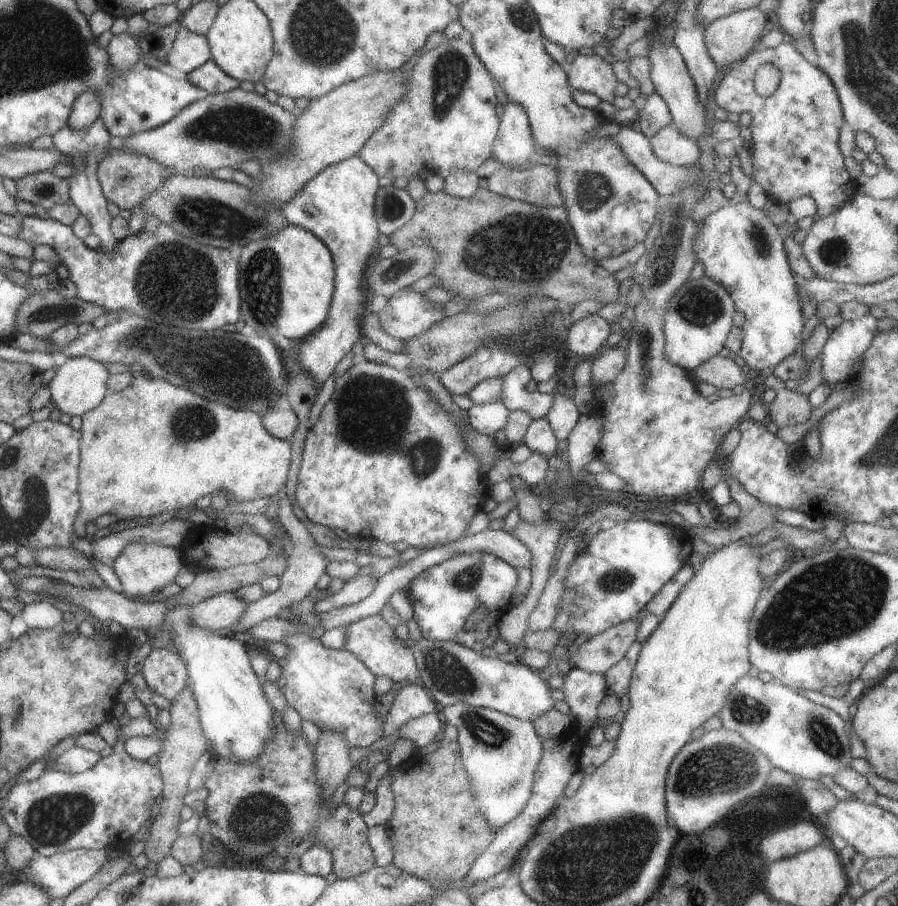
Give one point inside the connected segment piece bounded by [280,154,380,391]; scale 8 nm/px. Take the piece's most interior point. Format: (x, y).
(337, 205)

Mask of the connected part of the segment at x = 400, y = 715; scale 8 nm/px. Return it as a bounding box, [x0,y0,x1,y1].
[381,683,437,739]

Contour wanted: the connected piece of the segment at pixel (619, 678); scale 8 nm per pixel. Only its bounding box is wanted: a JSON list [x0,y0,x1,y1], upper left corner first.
[604,640,641,699]

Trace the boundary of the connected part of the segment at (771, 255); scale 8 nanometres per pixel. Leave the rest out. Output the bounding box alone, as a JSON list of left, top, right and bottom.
[691,201,801,370]

